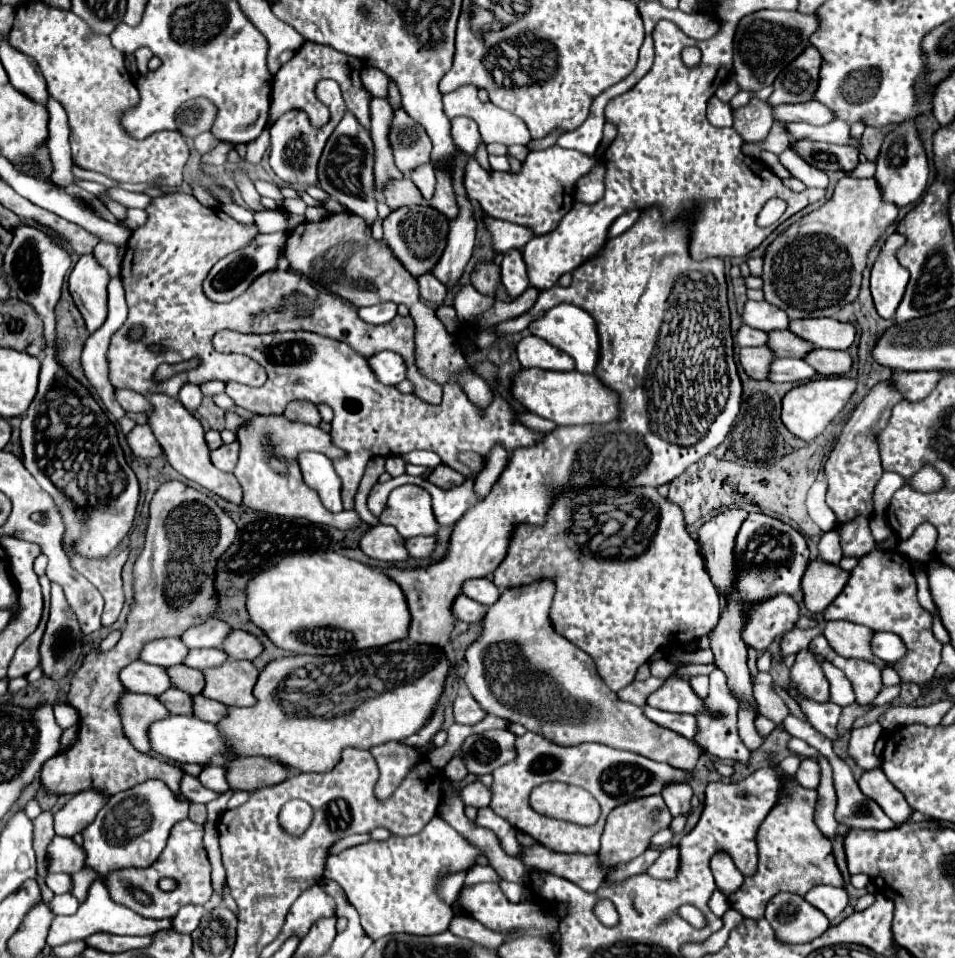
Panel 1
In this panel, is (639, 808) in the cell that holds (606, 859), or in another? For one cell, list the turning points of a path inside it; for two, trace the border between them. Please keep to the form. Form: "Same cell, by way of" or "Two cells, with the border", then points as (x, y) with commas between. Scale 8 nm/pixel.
Same cell, by way of (609, 846)

